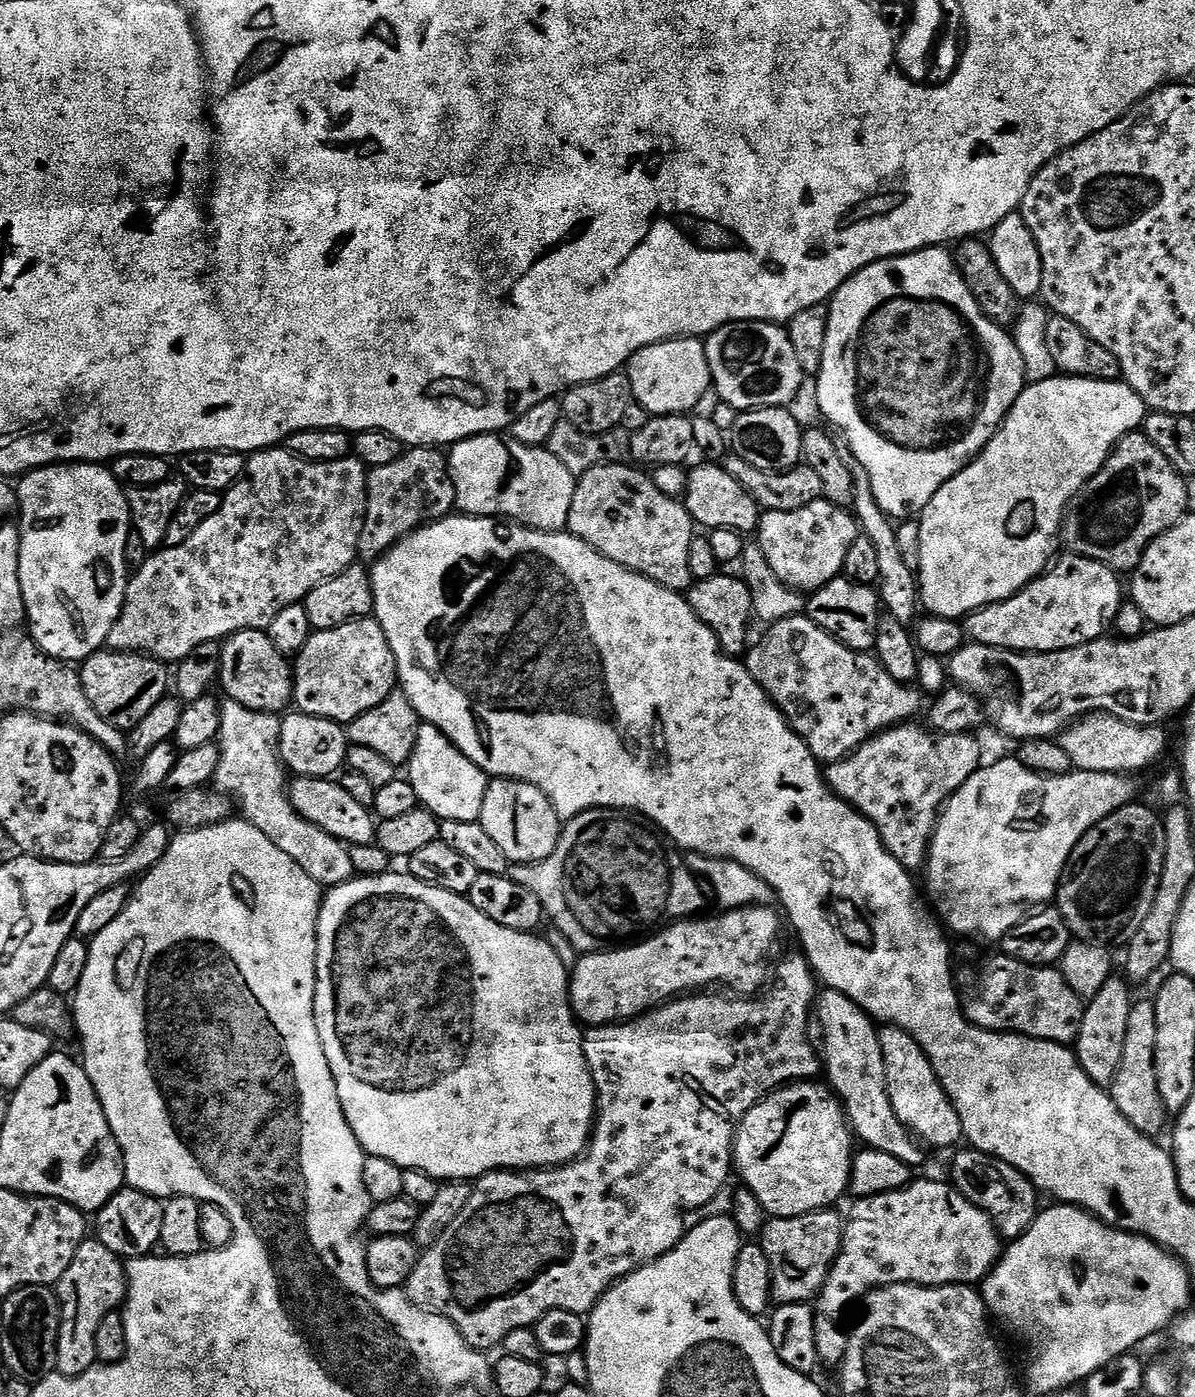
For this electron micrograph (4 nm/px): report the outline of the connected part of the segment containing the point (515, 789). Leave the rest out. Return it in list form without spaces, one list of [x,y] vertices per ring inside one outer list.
[[[493,779],[482,802],[482,814],[478,823],[494,838],[494,843],[506,854],[512,864],[537,864],[558,846],[562,821],[560,815],[550,806],[550,798],[538,790],[538,786],[521,780]]]

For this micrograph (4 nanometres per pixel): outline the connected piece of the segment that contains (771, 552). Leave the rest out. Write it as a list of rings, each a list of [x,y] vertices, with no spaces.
[[[821,498],[802,506],[802,510],[765,511],[760,518],[758,543],[785,586],[797,593],[811,594],[843,573],[846,550],[850,550],[856,535],[855,515],[847,507]]]

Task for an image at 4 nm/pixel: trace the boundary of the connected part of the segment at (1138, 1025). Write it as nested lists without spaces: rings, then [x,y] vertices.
[[[1137,999],[1130,1010],[1130,1022],[1126,1022],[1126,1042],[1122,1046],[1122,1062],[1118,1074],[1110,1086],[1112,1101],[1118,1106],[1122,1118],[1144,1136],[1159,1137],[1164,1123],[1170,1120],[1158,1094],[1158,1078],[1154,1074],[1154,1034],[1158,1022],[1154,1018],[1154,1003],[1151,999]]]

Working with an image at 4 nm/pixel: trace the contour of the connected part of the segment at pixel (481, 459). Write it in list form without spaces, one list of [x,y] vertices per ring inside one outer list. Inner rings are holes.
[[[500,434],[471,436],[451,445],[447,453],[448,470],[456,491],[456,508],[465,516],[490,516],[536,528],[540,532],[558,532],[568,527],[570,506],[574,502],[577,477],[572,476],[547,447],[531,448]]]

